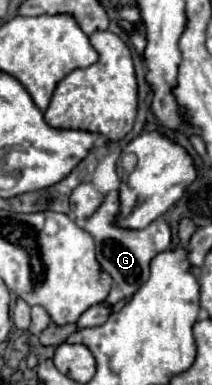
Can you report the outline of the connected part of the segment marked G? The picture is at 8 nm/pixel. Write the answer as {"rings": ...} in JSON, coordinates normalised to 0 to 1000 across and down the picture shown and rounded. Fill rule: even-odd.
{"rings":[[[519,499],[472,545],[453,545],[453,556],[434,556],[434,566],[406,571],[396,597],[415,597],[453,629],[453,675],[481,696],[481,706],[500,706],[528,722],[528,743],[519,758],[500,769],[500,779],[481,784],[491,795],[538,795],[547,784],[566,784],[575,774],[623,769],[660,743],[679,743],[679,732],[698,727],[698,686],[708,675],[764,655],[792,649],[811,634],[811,608],[792,582],[764,566],[736,566],[717,582],[698,582],[670,597],[604,597],[575,587],[547,587],[547,566],[566,556],[566,525],[557,525],[557,499]]]}

